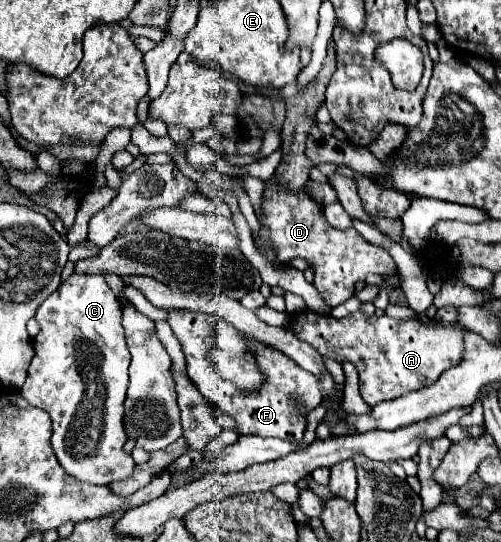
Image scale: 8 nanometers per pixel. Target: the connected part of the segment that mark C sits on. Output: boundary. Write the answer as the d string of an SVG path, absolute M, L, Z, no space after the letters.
M71 274L69 280L55 290L37 310L41 332L33 338L35 356L27 370L27 380L21 388L25 400L45 410L53 420L51 444L59 464L67 474L81 482L105 486L115 480L125 480L133 472L133 458L123 450L127 442L123 424L123 402L129 386L127 368L131 354L125 344L121 326L121 304L107 286L103 276Z

